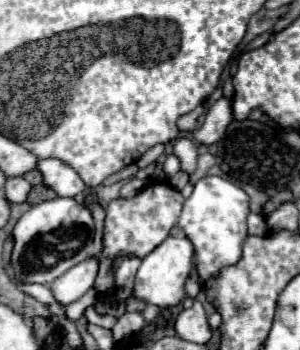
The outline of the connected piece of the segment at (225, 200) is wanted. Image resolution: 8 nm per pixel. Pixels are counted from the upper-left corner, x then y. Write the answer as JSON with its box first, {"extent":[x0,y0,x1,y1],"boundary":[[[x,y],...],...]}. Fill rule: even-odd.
{"extent":[178,176,250,282],"boundary":[[[204,176],[194,184],[194,192],[184,202],[178,226],[194,246],[194,266],[198,282],[218,278],[220,270],[232,266],[242,256],[242,242],[248,238],[246,218],[250,214],[248,194],[220,176]]]}

